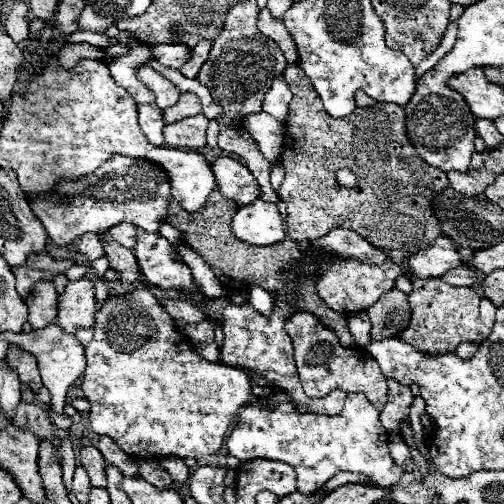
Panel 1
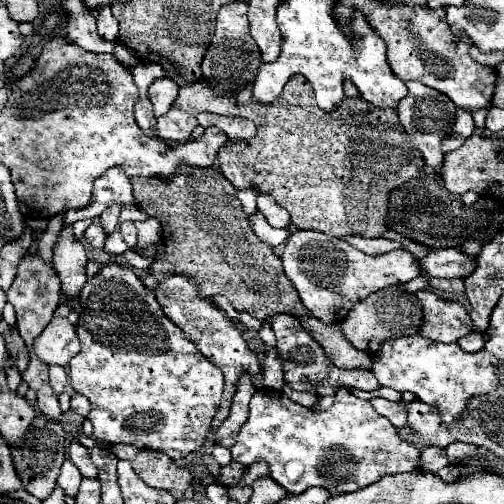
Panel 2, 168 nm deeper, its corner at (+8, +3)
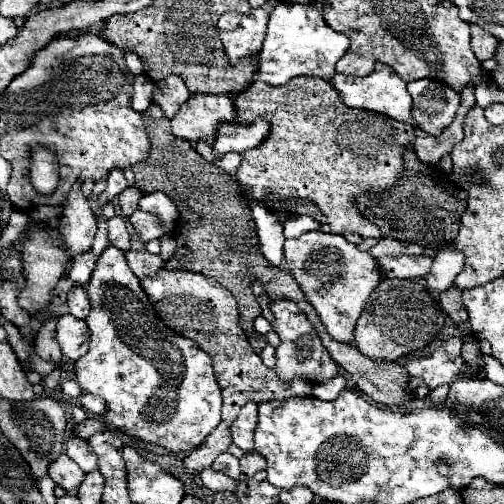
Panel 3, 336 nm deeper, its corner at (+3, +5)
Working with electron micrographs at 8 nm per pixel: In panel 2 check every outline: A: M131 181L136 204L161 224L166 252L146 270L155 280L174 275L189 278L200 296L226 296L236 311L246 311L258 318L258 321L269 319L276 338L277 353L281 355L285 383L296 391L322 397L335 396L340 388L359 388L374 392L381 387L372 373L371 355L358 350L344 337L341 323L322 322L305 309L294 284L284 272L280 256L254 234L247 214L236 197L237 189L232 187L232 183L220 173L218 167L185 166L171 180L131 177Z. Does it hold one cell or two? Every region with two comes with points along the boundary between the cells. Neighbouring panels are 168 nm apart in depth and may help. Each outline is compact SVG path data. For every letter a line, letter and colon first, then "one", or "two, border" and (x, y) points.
A: two, border (268, 318), (281, 312), (289, 313), (338, 367), (371, 369)

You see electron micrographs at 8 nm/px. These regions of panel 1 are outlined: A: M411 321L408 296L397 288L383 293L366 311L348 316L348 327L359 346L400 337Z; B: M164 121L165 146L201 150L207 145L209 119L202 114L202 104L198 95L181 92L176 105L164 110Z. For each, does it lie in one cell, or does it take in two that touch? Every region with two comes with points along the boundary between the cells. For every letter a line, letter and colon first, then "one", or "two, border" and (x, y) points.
A: two, border (364, 312), (369, 318), (371, 341)
B: two, border (201, 114), (196, 113), (185, 116), (177, 121), (165, 124)

